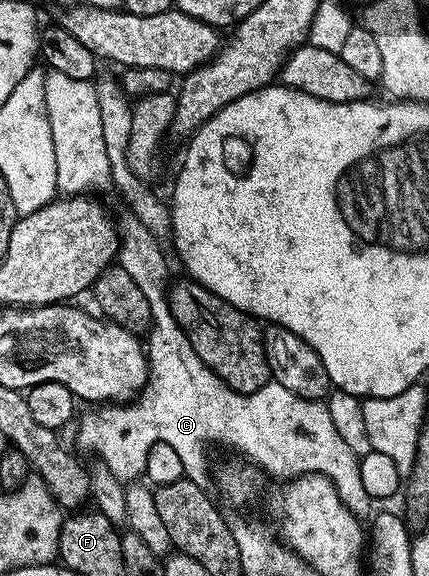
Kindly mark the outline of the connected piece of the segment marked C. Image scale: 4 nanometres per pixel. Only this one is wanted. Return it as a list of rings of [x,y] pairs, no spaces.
[[[126,215],[123,221],[116,225],[118,236],[117,264],[121,265],[132,279],[136,279],[136,287],[144,291],[144,299],[148,299],[148,307],[152,307],[152,319],[148,334],[148,360],[150,362],[150,376],[146,378],[146,387],[137,398],[129,403],[110,403],[99,413],[90,413],[83,419],[78,429],[78,443],[86,451],[92,450],[100,456],[108,471],[116,475],[116,479],[123,483],[137,482],[145,471],[145,461],[148,459],[149,449],[154,444],[168,443],[183,463],[185,476],[197,485],[205,486],[206,482],[206,445],[227,445],[238,453],[243,453],[245,460],[251,465],[257,465],[263,474],[271,478],[293,479],[304,477],[309,473],[324,475],[336,487],[340,499],[355,515],[362,515],[372,498],[364,491],[364,479],[360,479],[360,458],[352,449],[340,439],[335,424],[329,414],[329,407],[321,400],[309,401],[290,391],[275,381],[271,381],[262,388],[250,393],[233,393],[215,373],[196,355],[188,335],[174,318],[168,296],[168,282],[171,280],[170,269],[166,266],[166,257],[162,254],[159,238],[154,237],[140,219]]]

